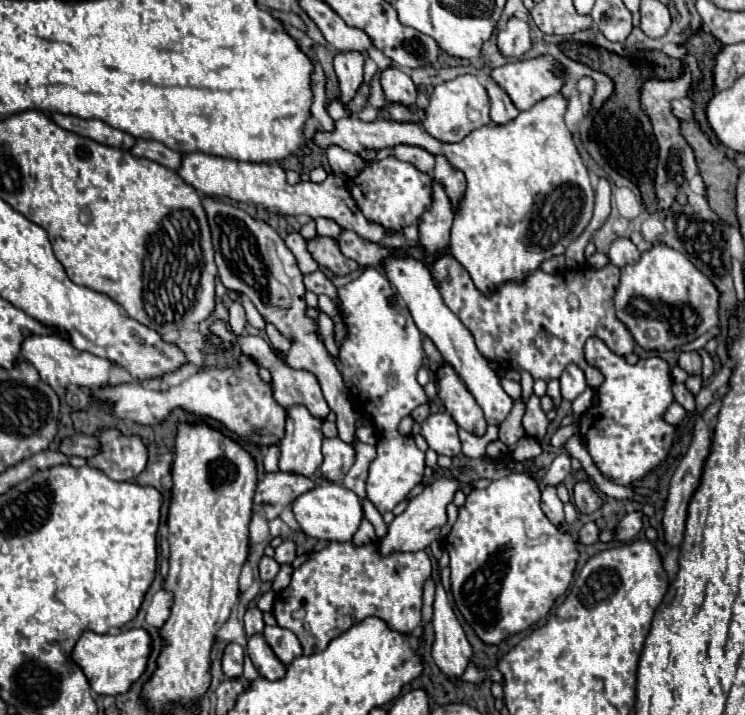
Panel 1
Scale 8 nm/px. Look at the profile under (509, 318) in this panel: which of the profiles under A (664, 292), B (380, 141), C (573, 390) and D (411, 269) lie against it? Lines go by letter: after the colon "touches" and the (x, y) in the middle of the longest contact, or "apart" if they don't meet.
A: touches (615, 312)
B: touches (478, 288)
C: touches (579, 367)
D: touches (462, 324)

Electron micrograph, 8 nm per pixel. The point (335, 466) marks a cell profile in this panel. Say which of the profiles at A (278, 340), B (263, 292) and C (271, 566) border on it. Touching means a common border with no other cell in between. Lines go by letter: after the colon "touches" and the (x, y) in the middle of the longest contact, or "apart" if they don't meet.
A: apart
B: touches (344, 441)
C: apart

